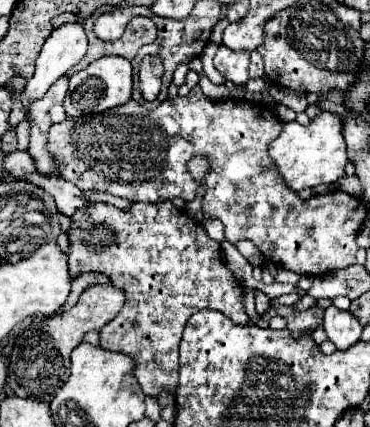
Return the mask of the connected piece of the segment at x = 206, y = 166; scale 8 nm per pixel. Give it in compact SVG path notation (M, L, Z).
M200 156L200 158L192 158L190 162L188 162L188 172L190 172L190 176L192 178L204 178L208 172L210 172L210 160L206 158L206 156Z

